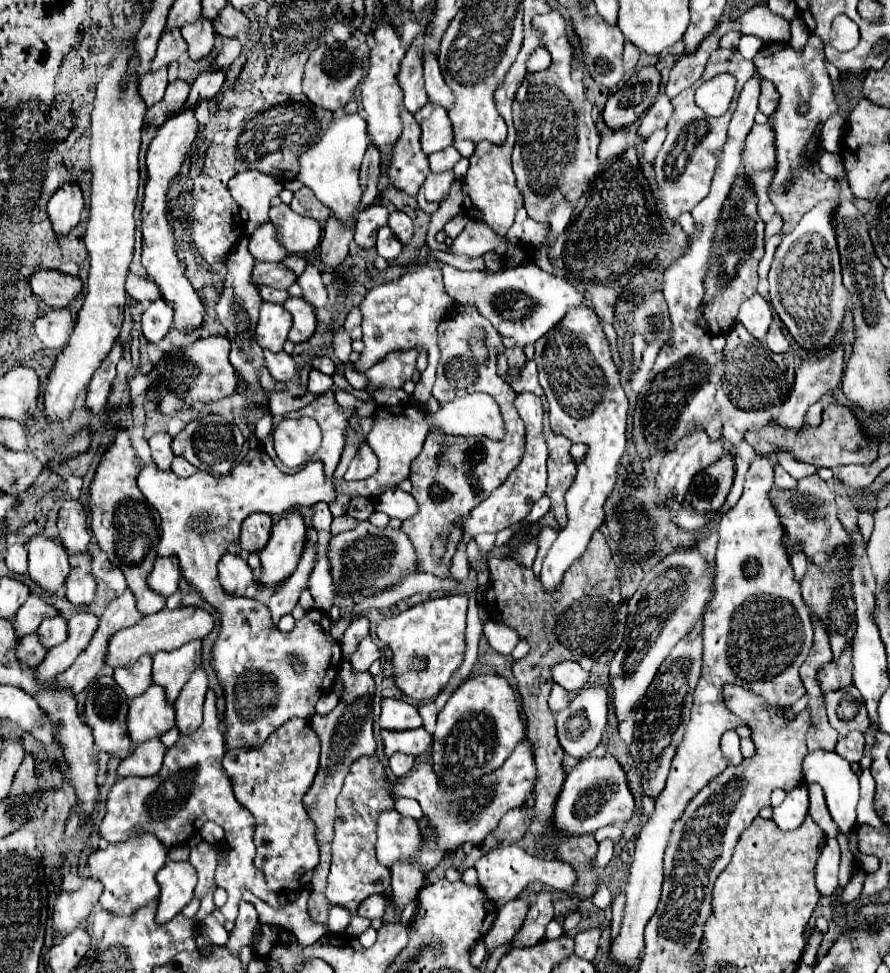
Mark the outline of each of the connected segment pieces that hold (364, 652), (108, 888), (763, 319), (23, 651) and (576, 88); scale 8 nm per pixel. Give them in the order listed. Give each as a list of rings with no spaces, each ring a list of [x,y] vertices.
[[[367,636],[367,638],[359,644],[357,652],[353,654],[351,666],[353,666],[353,670],[357,670],[357,672],[367,672],[369,666],[371,666],[379,656],[381,656],[381,652],[379,652],[377,644],[373,642],[371,636]]]
[[[141,834],[139,838],[131,836],[127,842],[109,844],[105,850],[93,852],[87,864],[91,868],[91,878],[103,884],[103,894],[99,898],[103,910],[107,910],[111,916],[129,916],[141,906],[147,906],[147,902],[155,900],[159,896],[155,874],[159,868],[163,868],[165,858],[167,848],[153,834]]]
[[[753,294],[749,300],[745,300],[741,304],[737,318],[749,330],[751,336],[755,336],[759,342],[763,342],[765,334],[769,330],[769,324],[773,320],[773,312],[761,294]]]
[[[29,634],[19,640],[19,646],[17,646],[19,662],[23,662],[27,666],[37,666],[45,658],[45,654],[47,654],[47,650],[41,646],[37,634]]]
[[[549,12],[549,14],[535,16],[533,26],[541,32],[541,44],[551,54],[551,66],[537,74],[527,72],[523,84],[517,90],[517,96],[513,102],[513,122],[515,122],[515,130],[517,130],[517,142],[515,142],[515,150],[513,150],[513,172],[517,176],[517,188],[521,190],[521,194],[525,198],[525,210],[527,210],[529,218],[533,218],[541,224],[547,224],[549,212],[561,200],[575,204],[581,198],[581,194],[585,192],[587,184],[597,174],[599,132],[597,132],[593,116],[591,116],[593,106],[585,98],[583,82],[579,78],[571,76],[573,52],[571,52],[569,40],[565,38],[565,20],[561,18],[559,12]]]

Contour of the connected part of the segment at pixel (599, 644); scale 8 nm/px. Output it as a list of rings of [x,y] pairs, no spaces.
[[[597,530],[591,536],[591,542],[587,546],[587,550],[581,554],[581,558],[577,558],[571,568],[565,572],[565,578],[561,580],[561,586],[557,586],[557,590],[553,594],[549,594],[543,586],[541,580],[533,574],[531,568],[523,566],[521,562],[517,562],[511,554],[507,556],[489,556],[489,574],[491,574],[491,582],[489,582],[489,590],[485,594],[483,606],[489,614],[489,618],[497,618],[505,624],[509,624],[511,628],[515,628],[519,632],[519,636],[523,640],[527,640],[531,644],[531,652],[521,658],[515,660],[513,664],[513,674],[519,682],[519,694],[523,700],[523,710],[527,716],[527,738],[533,742],[533,750],[535,750],[535,766],[537,766],[537,786],[535,786],[535,812],[537,818],[541,820],[541,824],[547,824],[553,814],[553,806],[555,800],[561,792],[561,786],[565,782],[565,772],[561,766],[561,760],[565,756],[565,752],[559,746],[557,740],[557,732],[555,732],[555,718],[547,706],[547,698],[549,698],[549,690],[553,688],[553,678],[551,678],[551,668],[561,662],[561,660],[581,660],[581,658],[591,658],[597,654],[603,654],[609,648],[609,638],[615,634],[615,624],[617,624],[617,610],[621,606],[621,594],[619,594],[619,578],[617,578],[617,566],[611,558],[611,550],[607,546],[605,536]]]

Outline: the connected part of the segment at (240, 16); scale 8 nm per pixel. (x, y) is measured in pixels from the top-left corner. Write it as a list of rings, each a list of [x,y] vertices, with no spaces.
[[[227,4],[227,6],[221,10],[221,14],[217,16],[217,20],[213,22],[213,26],[215,26],[215,32],[217,32],[219,36],[237,38],[237,36],[247,34],[247,32],[251,30],[251,20],[249,20],[243,12],[239,12],[239,10],[235,10],[231,4]]]

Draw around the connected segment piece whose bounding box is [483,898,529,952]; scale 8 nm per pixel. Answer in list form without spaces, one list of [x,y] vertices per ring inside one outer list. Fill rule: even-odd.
[[[517,898],[513,902],[507,902],[497,910],[497,918],[493,922],[493,928],[483,938],[487,952],[493,952],[497,946],[503,946],[511,942],[511,938],[521,928],[529,910],[529,902]]]

